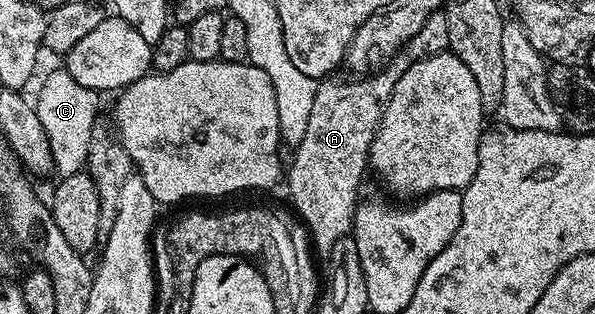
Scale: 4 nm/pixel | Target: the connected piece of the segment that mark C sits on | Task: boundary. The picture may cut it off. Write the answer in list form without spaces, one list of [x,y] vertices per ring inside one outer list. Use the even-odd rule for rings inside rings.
[[[65,69],[52,71],[42,82],[36,98],[34,110],[44,127],[49,142],[55,171],[61,177],[77,174],[86,163],[88,144],[97,123],[96,116],[100,108],[99,91],[84,88],[73,81]]]

